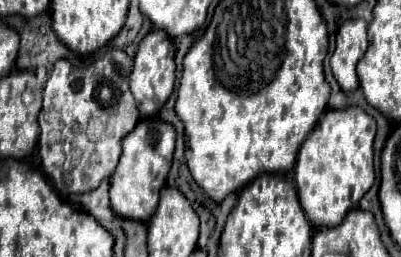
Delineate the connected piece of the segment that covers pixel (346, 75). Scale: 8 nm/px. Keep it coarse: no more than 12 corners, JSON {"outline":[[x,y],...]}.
{"outline":[[351,18],[337,30],[331,70],[349,92],[367,50],[367,22]]}

